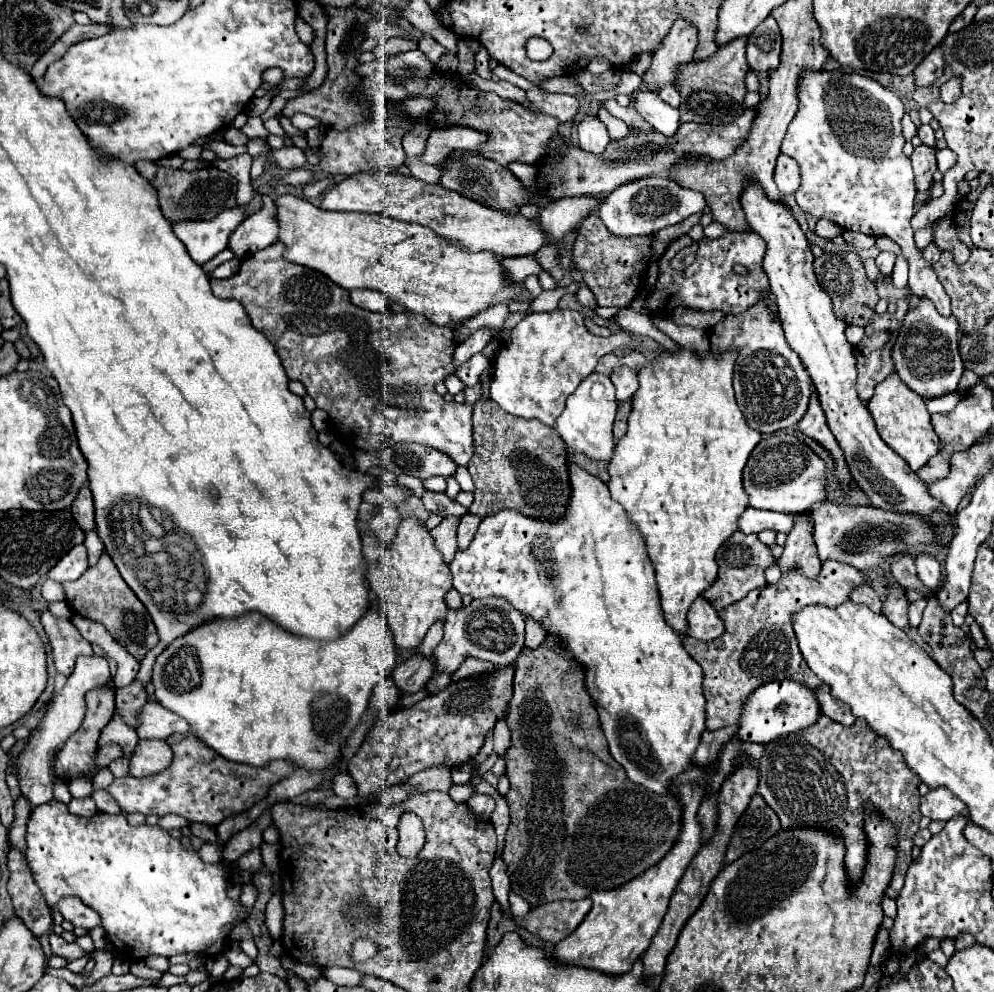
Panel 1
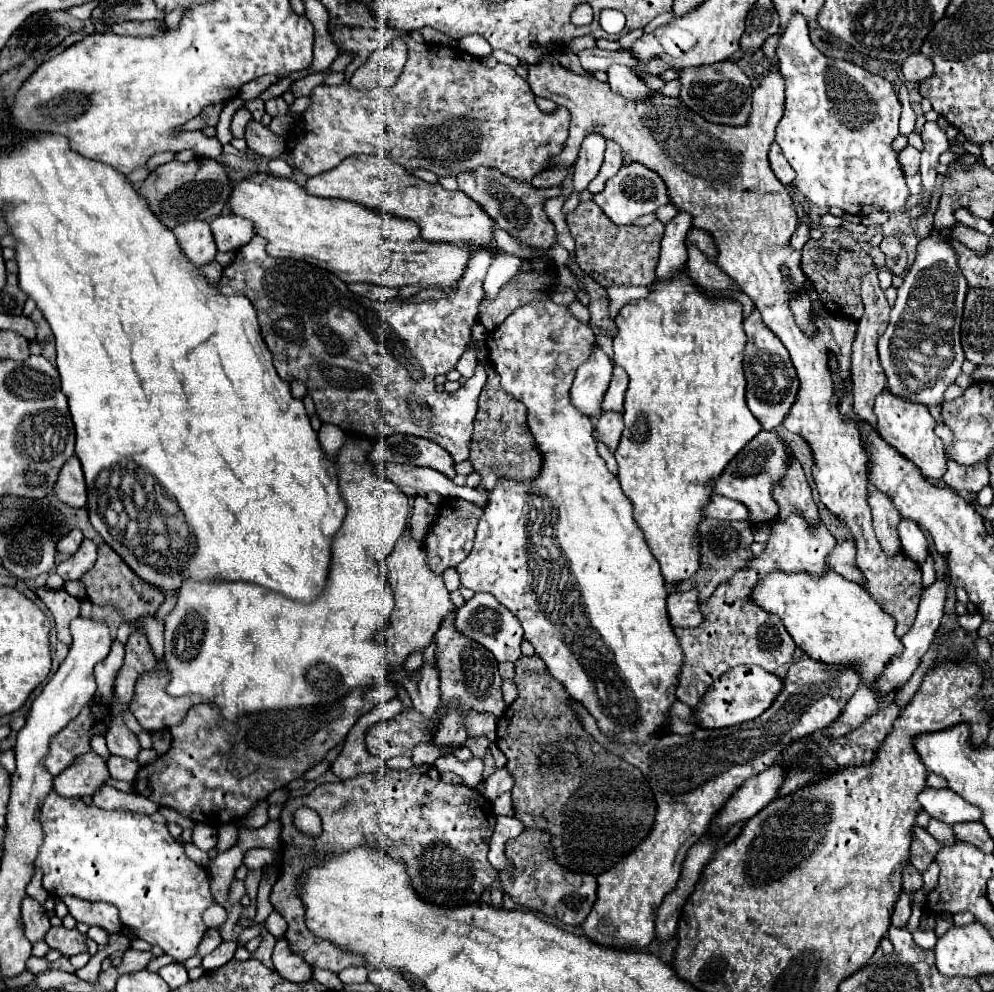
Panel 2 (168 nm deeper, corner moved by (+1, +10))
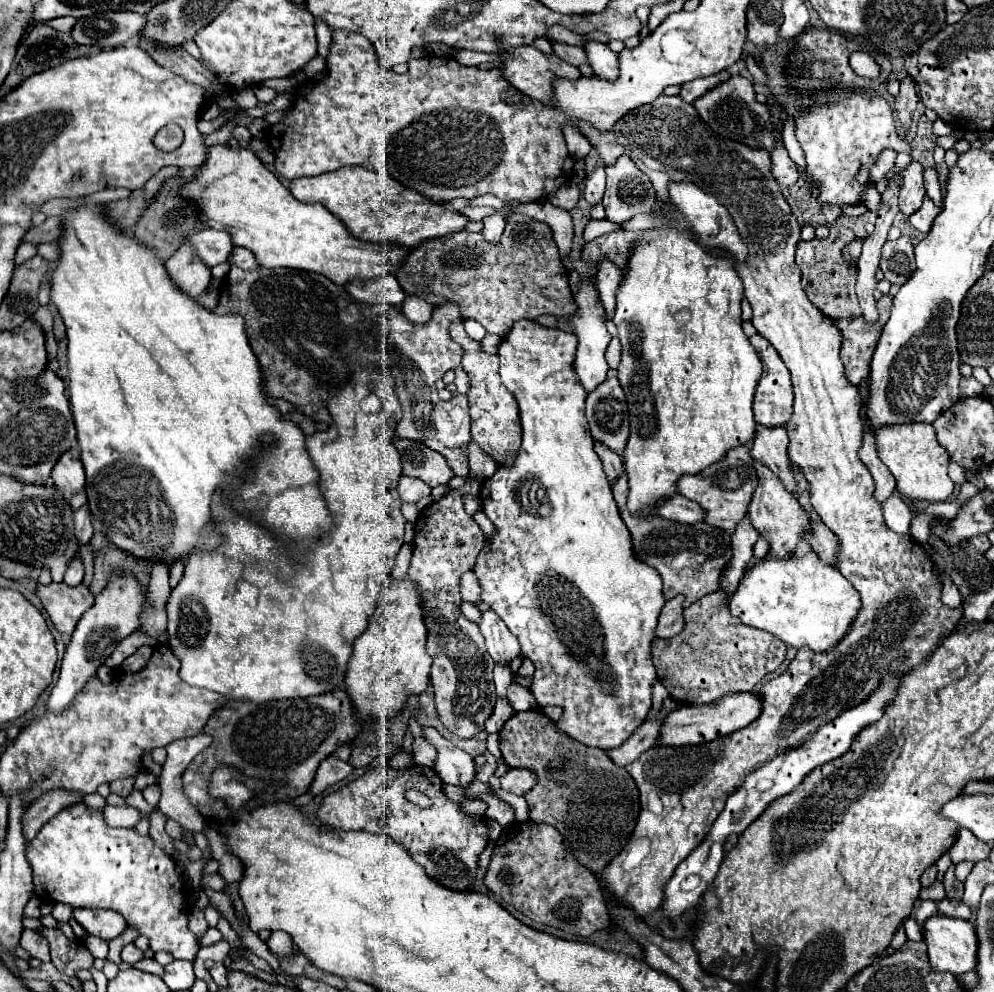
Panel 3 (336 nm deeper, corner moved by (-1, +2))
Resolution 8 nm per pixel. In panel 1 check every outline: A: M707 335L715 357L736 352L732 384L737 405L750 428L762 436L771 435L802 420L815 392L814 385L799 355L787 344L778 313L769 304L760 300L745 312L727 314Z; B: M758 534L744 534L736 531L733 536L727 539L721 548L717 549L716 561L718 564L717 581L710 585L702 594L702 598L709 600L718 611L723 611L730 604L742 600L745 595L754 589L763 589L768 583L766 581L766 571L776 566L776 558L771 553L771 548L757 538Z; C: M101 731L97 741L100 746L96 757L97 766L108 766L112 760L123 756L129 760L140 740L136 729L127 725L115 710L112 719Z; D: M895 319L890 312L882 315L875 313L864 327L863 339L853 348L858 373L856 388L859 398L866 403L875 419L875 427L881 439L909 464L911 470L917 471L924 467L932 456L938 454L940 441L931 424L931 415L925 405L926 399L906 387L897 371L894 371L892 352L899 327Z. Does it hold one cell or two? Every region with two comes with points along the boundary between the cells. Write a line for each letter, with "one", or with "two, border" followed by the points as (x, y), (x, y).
A: one
B: one
C: two, border (100, 747), (105, 743), (115, 742), (122, 749), (123, 755)
D: two, border (894, 371), (891, 371), (874, 388), (872, 395), (866, 403)

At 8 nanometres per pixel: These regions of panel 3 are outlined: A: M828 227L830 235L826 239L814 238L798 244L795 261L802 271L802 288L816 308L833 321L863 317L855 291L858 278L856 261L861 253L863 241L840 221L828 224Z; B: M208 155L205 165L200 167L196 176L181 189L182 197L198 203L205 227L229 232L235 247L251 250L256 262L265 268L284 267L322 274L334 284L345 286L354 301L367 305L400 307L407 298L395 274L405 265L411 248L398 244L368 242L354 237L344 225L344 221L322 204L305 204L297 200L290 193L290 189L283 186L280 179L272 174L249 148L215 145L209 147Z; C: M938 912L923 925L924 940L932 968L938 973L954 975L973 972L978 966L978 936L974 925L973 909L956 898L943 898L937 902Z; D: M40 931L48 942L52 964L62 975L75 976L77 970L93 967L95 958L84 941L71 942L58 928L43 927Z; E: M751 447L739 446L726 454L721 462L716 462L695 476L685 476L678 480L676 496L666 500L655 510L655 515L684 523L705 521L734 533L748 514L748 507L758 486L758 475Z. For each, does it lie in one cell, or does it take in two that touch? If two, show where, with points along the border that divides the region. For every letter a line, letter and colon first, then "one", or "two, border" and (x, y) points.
A: two, border (857, 238), (843, 250), (845, 258), (849, 262), (855, 262)
B: two, border (394, 275), (390, 273), (372, 280), (353, 280), (346, 287)
C: two, border (937, 913), (955, 917), (972, 920)
D: one
E: two, border (679, 493), (695, 501), (705, 511), (705, 520)

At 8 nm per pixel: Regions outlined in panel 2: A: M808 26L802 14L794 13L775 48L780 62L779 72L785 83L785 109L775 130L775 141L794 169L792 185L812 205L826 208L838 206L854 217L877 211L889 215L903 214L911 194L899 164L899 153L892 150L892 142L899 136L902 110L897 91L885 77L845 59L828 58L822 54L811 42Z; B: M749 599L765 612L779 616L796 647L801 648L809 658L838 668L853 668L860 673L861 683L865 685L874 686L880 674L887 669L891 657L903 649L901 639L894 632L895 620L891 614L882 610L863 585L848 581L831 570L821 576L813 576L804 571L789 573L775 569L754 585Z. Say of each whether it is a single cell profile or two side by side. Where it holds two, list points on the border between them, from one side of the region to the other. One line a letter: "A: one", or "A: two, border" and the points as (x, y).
A: one
B: one

